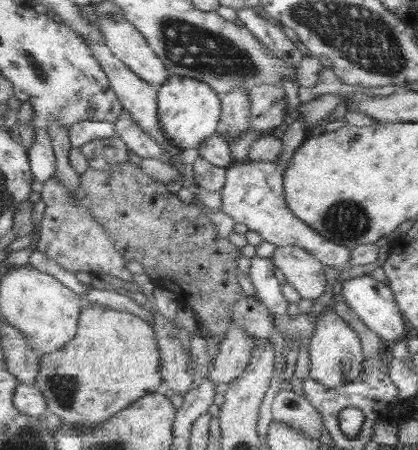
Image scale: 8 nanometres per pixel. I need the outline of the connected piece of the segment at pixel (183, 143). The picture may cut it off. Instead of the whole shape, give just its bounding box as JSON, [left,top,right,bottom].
[158,74,222,151]

